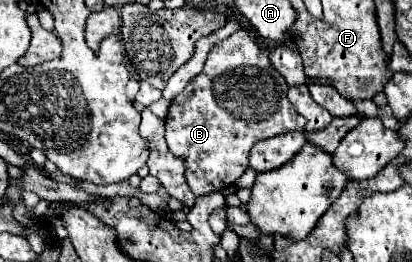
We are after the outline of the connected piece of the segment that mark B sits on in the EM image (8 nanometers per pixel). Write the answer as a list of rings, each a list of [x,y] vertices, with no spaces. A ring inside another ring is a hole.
[[[237,30],[209,50],[203,72],[195,76],[171,102],[169,114],[165,118],[165,138],[169,150],[185,160],[185,178],[195,196],[203,196],[235,184],[235,180],[249,168],[247,154],[255,142],[295,130],[305,130],[305,118],[291,106],[287,90],[289,86],[285,78],[271,66],[267,54],[257,46],[247,30]]]

